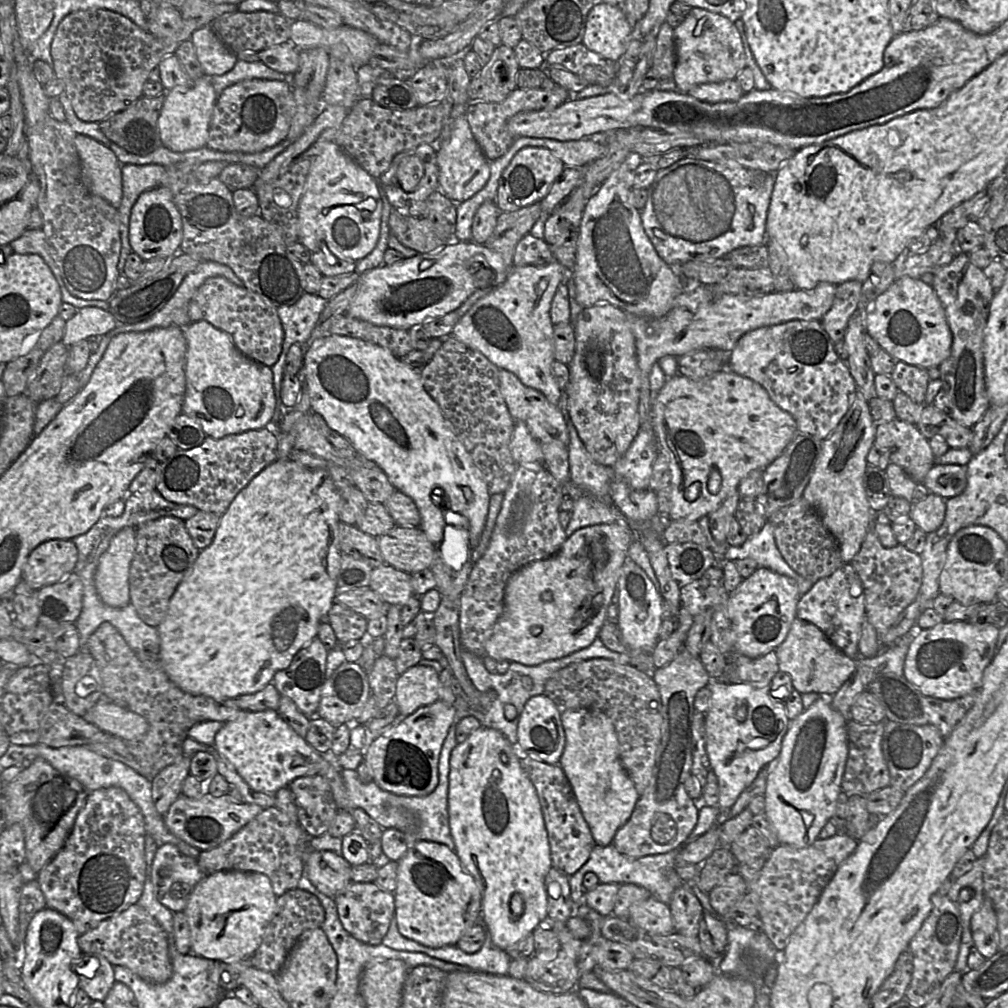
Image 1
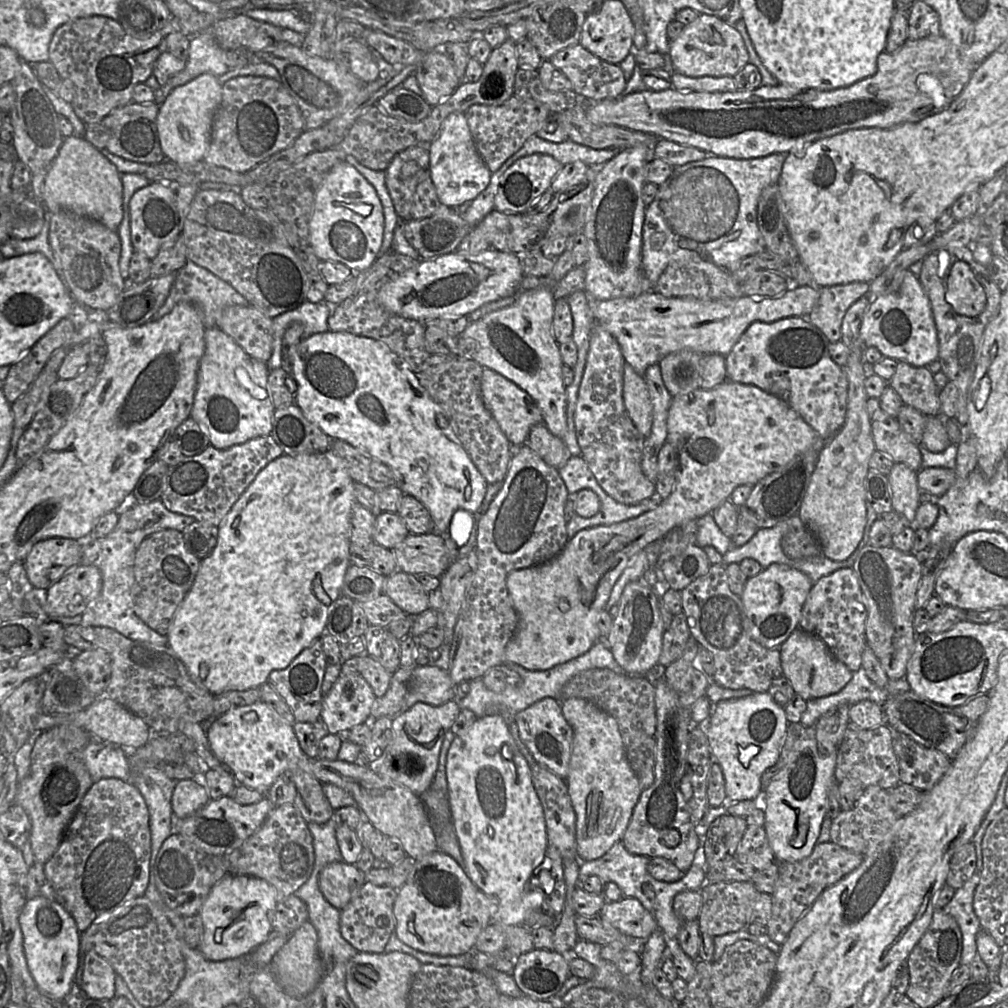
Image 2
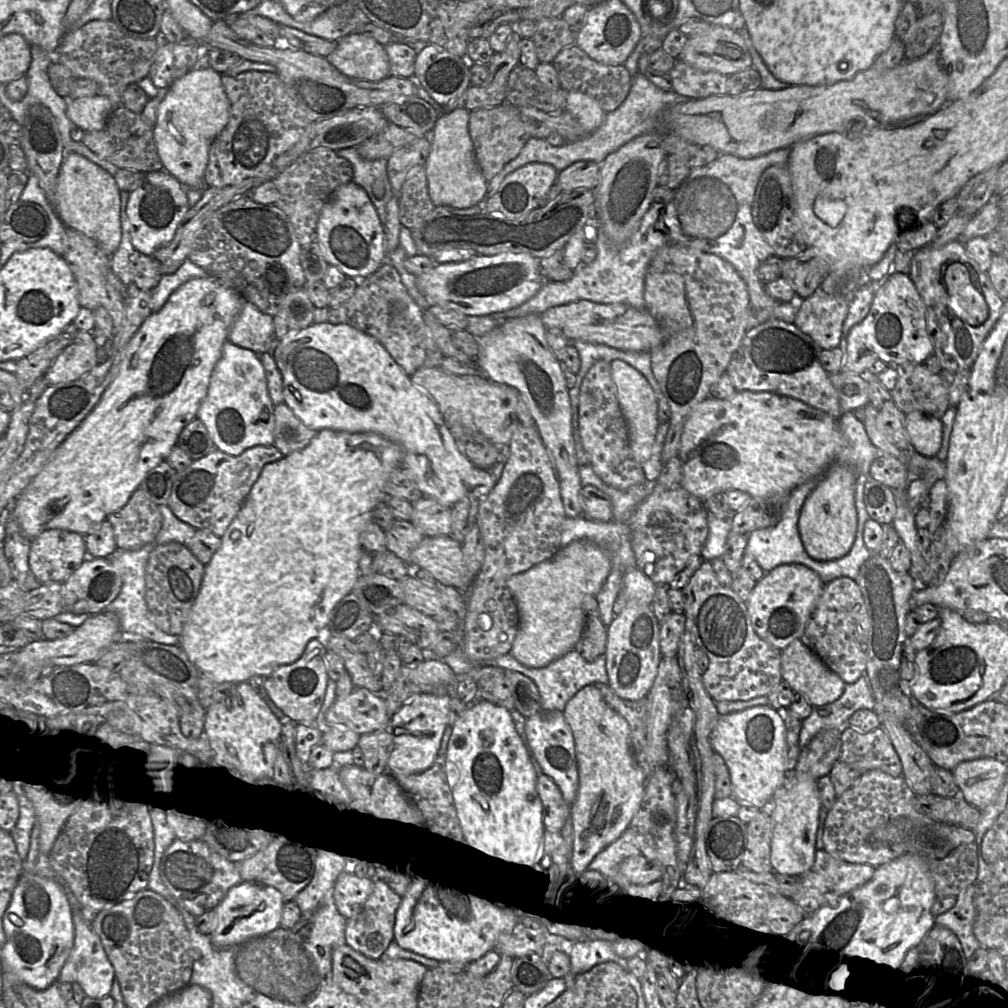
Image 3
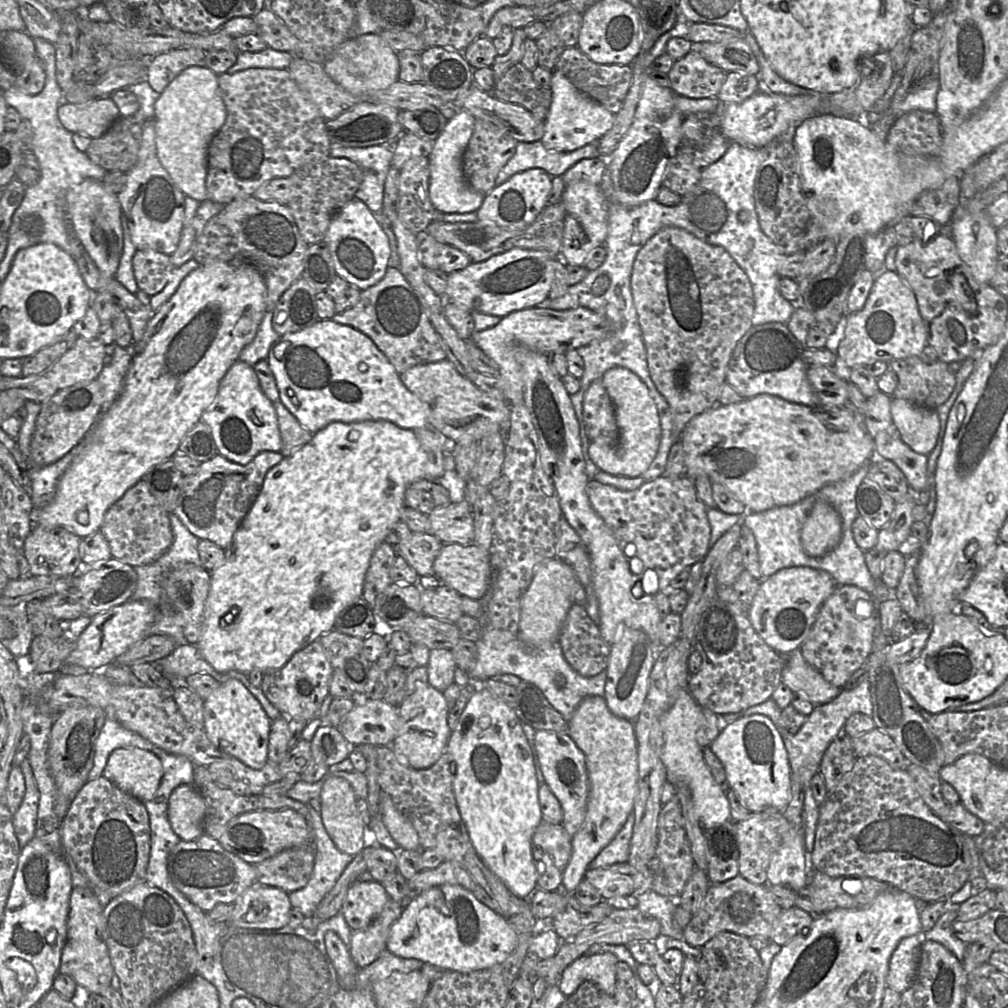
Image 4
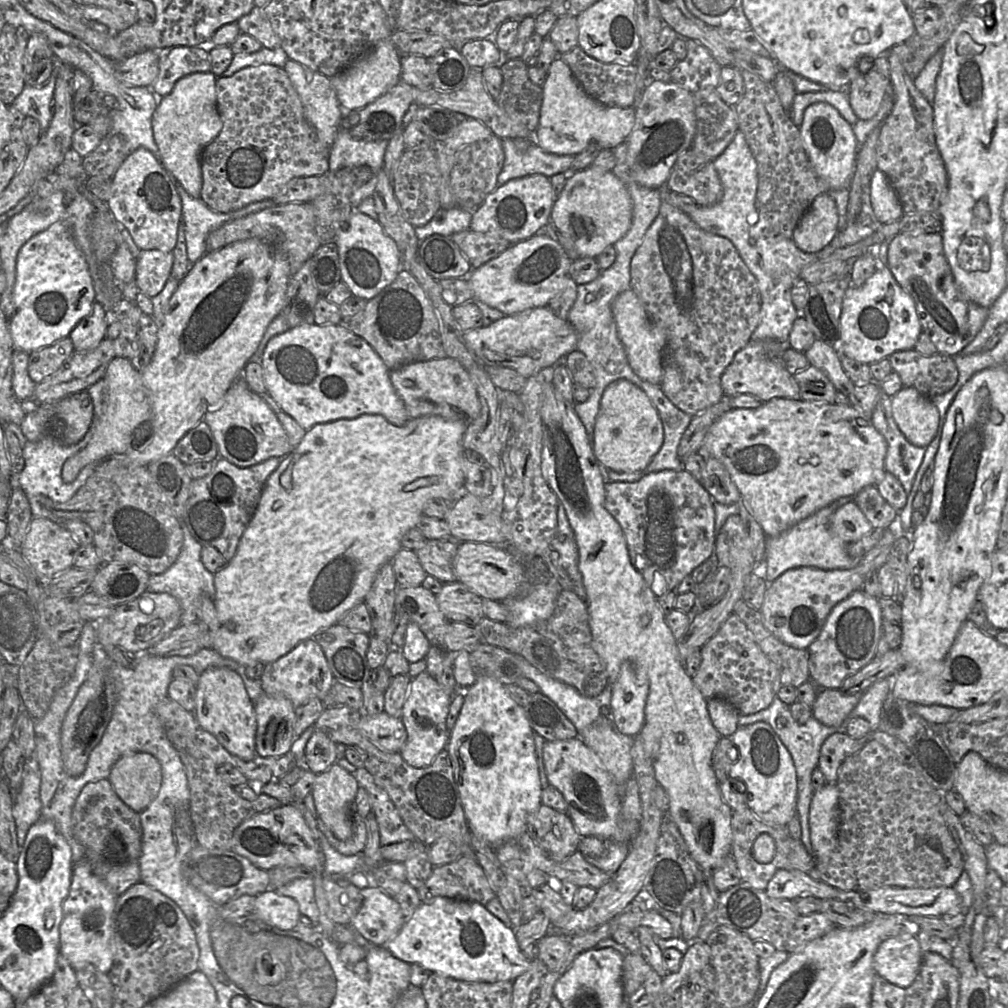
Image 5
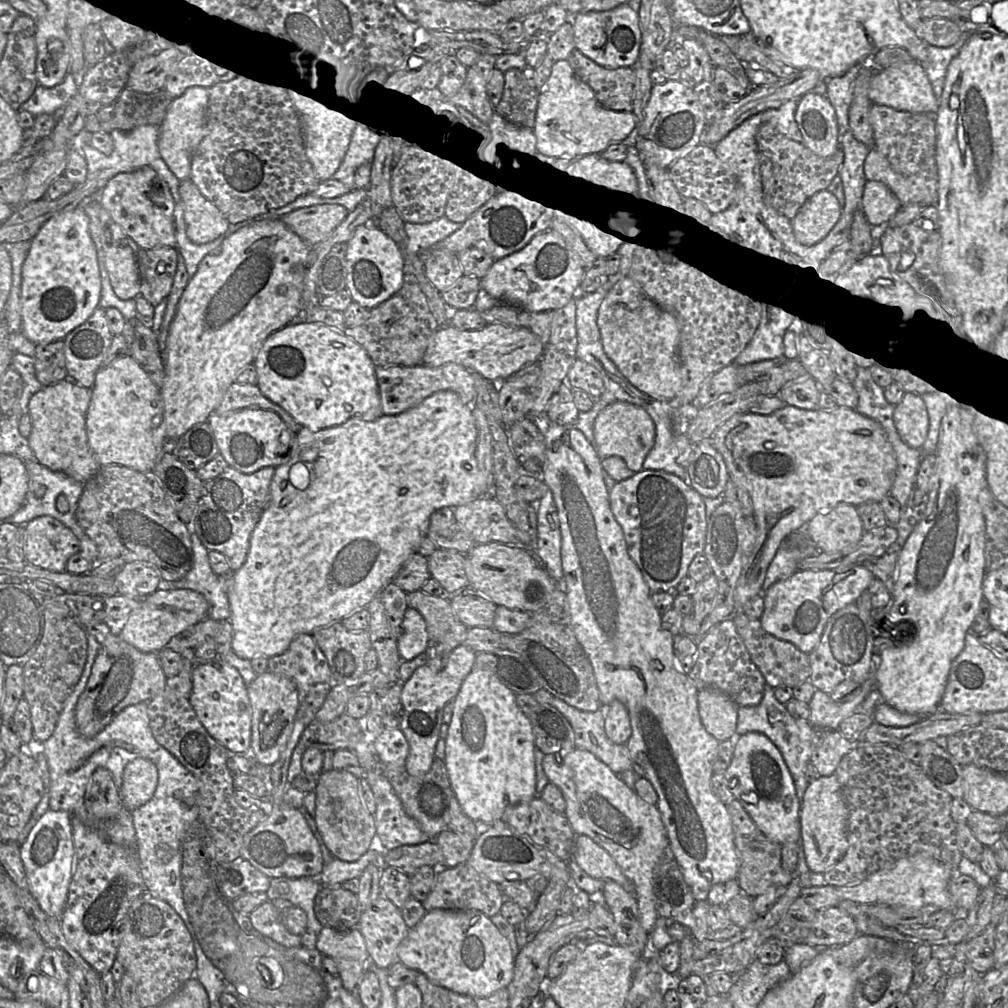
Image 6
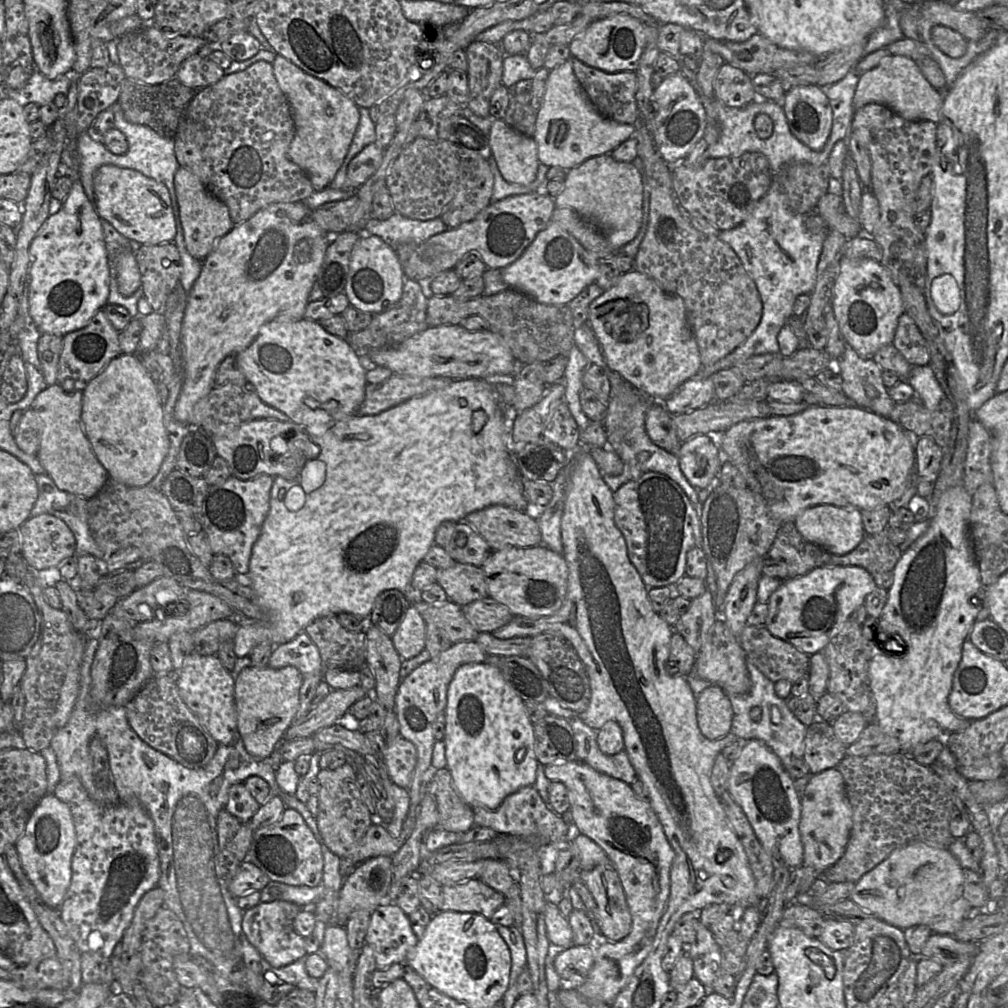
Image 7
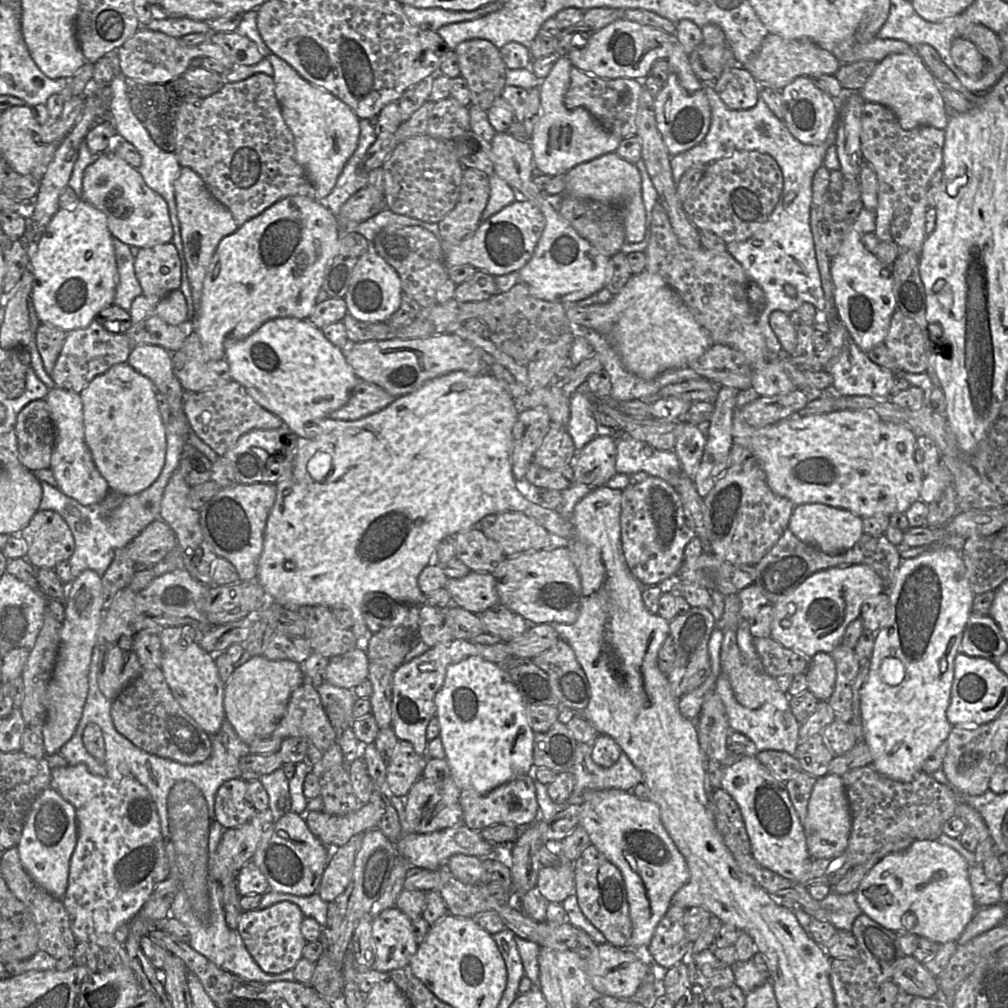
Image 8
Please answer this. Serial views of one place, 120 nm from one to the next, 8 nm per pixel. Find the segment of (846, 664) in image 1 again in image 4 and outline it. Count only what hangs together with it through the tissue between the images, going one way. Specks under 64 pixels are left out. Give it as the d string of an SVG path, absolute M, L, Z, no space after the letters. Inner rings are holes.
M800 648L787 655L781 681L793 693L804 694L815 706L830 702L842 690L828 682L820 672L812 667L804 659Z

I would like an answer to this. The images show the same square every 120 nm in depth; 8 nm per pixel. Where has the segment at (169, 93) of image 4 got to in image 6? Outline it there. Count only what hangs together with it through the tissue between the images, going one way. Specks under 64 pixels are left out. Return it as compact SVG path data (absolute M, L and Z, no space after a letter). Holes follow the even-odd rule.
M191 86L181 96L173 99L168 107L165 119L160 125L159 152L180 181L190 179L192 156L207 134L208 101L209 88Z

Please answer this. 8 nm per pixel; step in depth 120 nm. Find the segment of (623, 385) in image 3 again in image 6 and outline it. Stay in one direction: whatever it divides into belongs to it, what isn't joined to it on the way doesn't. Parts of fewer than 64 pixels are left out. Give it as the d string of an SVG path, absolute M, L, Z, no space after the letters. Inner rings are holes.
M616 401L604 407L594 421L594 445L599 457L621 457L634 472L641 471L643 462L655 443L655 424L643 408L624 401Z

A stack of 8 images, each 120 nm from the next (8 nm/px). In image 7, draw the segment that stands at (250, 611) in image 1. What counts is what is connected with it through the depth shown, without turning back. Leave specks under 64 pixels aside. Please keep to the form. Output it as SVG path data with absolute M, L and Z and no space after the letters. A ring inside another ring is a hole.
M460 379L453 380L449 385L433 390L426 394L413 397L408 399L401 404L394 406L390 409L387 409L377 415L352 415L346 417L342 420L336 422L328 431L325 432L322 436L313 436L309 435L304 431L302 433L298 433L296 441L296 447L304 452L304 456L306 457L306 462L302 467L300 473L293 479L286 479L282 476L274 477L274 483L272 485L270 491L270 508L269 512L263 522L261 533L252 547L252 553L249 561L249 571L247 576L243 576L246 582L253 589L259 605L266 611L266 618L264 619L239 619L240 624L238 631L234 637L234 653L237 657L245 657L249 656L251 650L260 643L268 642L272 646L280 645L291 641L295 636L297 636L300 632L304 631L304 628L314 619L326 615L337 615L342 612L351 613L355 616L362 617L368 620L372 607L374 605L375 599L381 594L383 591L390 589L397 589L404 594L404 596L411 602L418 598L417 594L413 591L411 586L412 575L417 567L417 565L424 560L424 556L430 546L434 543L434 532L437 526L444 520L453 520L453 521L465 521L465 518L471 512L484 509L490 505L504 505L507 507L512 507L520 511L530 511L531 504L527 500L525 494L522 492L522 489L519 486L519 483L516 481L517 469L515 462L513 461L513 456L509 451L509 441L511 440L511 428L509 422L506 422L504 416L504 408L499 401L499 397L495 393L494 389L490 385L490 383L485 379Z

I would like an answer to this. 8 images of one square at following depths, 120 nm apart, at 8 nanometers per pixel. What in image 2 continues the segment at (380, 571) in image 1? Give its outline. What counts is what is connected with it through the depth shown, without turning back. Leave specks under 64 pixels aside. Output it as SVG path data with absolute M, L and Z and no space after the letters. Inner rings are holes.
M397 570L386 577L383 594L409 616L429 609L429 593L413 574Z

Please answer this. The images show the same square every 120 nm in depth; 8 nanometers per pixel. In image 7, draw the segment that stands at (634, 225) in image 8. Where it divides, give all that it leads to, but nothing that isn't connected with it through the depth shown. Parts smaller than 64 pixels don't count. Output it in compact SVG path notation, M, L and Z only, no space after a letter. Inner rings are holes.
M610 154L591 157L567 171L564 187L554 197L555 207L571 208L583 219L588 220L606 232L614 251L619 251L632 241L639 232L643 218L643 186L641 173L632 162L616 161Z

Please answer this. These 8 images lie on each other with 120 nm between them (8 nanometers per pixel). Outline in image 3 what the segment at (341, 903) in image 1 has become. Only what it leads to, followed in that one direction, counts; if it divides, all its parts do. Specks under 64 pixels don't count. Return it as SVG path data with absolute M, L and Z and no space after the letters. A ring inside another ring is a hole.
M376 876L372 892L361 911L354 917L347 919L345 929L347 945L367 958L379 959L394 940L395 915L401 899L402 897L395 893L387 882L378 879Z

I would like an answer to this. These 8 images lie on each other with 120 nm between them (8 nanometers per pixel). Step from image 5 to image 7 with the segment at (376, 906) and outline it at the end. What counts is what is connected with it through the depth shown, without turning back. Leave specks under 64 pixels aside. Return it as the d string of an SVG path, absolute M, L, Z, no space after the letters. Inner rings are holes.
M383 904L371 913L364 942L373 950L376 970L384 970L392 964L405 963L406 955L417 941L408 916L398 906Z

